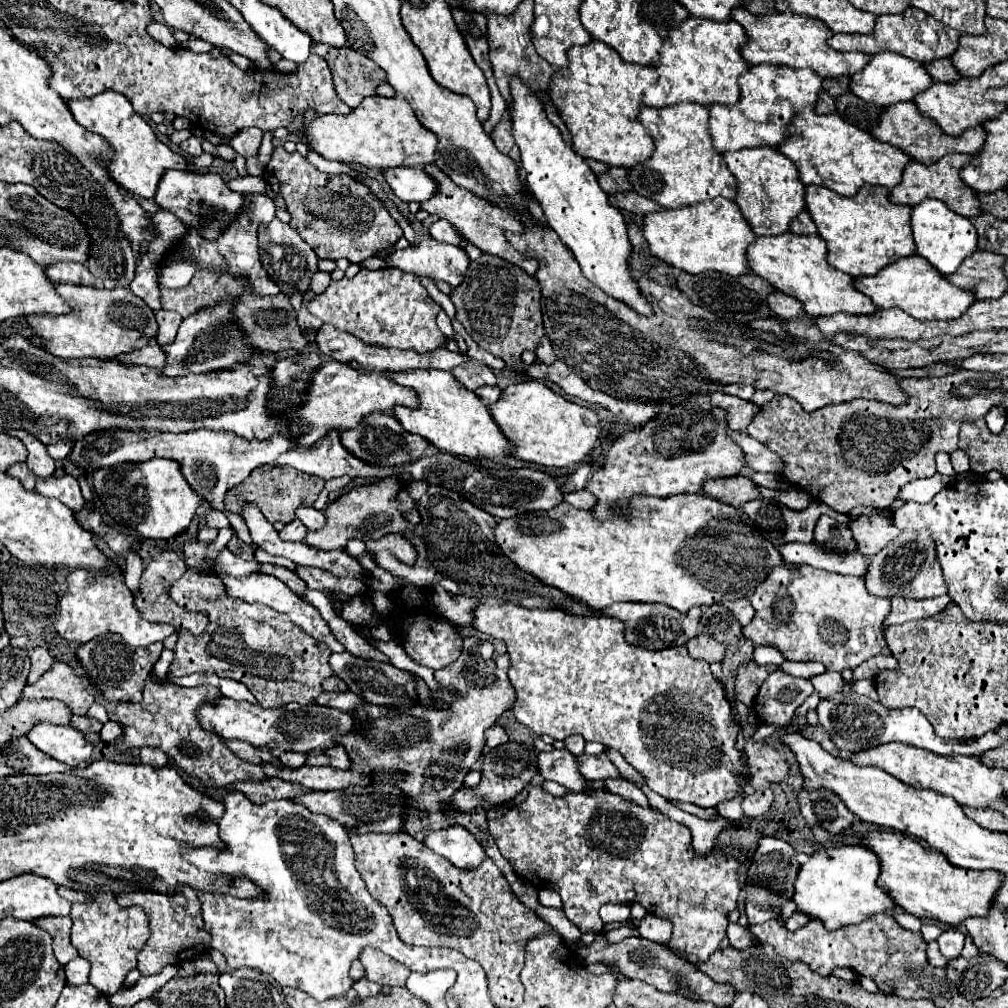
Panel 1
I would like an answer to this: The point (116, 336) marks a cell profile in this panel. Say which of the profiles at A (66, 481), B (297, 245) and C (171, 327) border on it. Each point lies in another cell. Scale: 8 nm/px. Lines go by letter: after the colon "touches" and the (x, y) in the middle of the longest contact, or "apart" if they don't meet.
A: apart
B: apart
C: touches (155, 320)

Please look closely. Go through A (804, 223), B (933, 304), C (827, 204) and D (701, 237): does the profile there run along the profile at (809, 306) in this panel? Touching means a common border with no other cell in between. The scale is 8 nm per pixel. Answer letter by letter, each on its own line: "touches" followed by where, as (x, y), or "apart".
A: touches (801, 234)
B: touches (863, 293)
C: touches (826, 258)
D: touches (745, 254)

